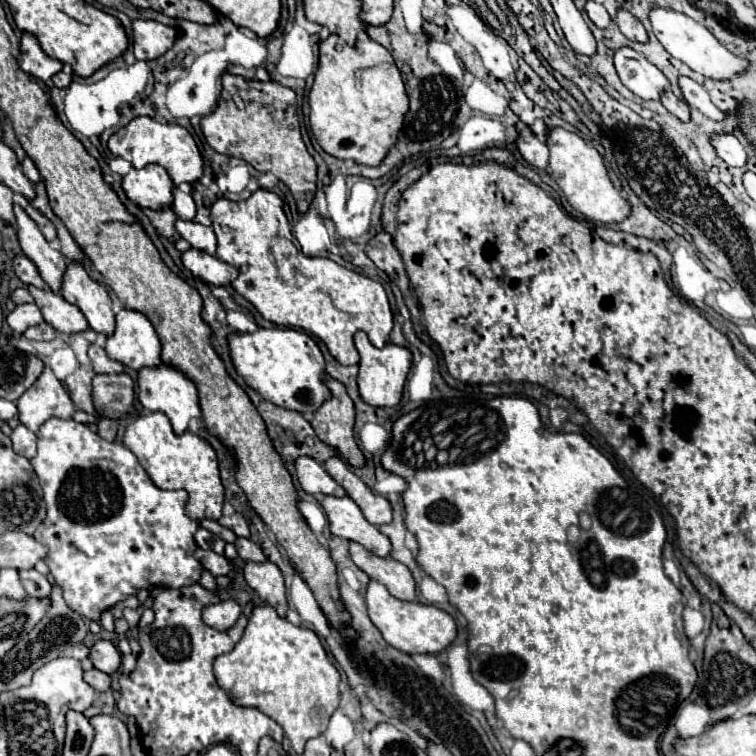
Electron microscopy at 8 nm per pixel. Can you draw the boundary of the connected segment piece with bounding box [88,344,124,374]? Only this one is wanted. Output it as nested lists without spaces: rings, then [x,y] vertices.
[[[96,344],[90,346],[88,356],[90,356],[90,362],[92,362],[96,374],[120,374],[120,372],[124,372],[124,366],[120,362],[110,360],[108,354],[104,352],[104,348],[100,348]]]

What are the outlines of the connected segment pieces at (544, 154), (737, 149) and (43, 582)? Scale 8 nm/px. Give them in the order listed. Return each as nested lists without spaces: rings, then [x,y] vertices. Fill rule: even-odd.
[[[530,132],[520,134],[516,140],[516,146],[518,146],[518,152],[522,154],[522,158],[530,166],[534,166],[534,168],[546,168],[548,166],[548,148],[534,134],[530,134]]]
[[[718,134],[718,136],[714,136],[712,146],[714,146],[714,150],[718,152],[718,156],[728,166],[742,168],[746,164],[746,160],[748,160],[748,154],[746,154],[744,146],[736,140],[734,134]]]
[[[34,568],[32,570],[18,570],[18,574],[20,574],[20,582],[22,582],[28,596],[32,596],[32,598],[50,596],[50,582],[46,576],[36,572]]]

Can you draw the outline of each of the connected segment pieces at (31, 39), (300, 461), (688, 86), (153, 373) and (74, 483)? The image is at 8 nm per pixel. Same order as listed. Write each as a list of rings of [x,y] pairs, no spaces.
[[[24,32],[20,38],[18,64],[26,74],[32,74],[32,76],[40,78],[42,82],[48,82],[56,72],[62,70],[62,62],[46,56],[44,50],[40,48],[36,36],[28,34],[28,32]]]
[[[296,458],[296,476],[298,482],[302,486],[304,492],[320,498],[326,494],[332,496],[344,496],[344,488],[340,484],[336,484],[330,474],[324,470],[324,466],[320,462],[316,462],[314,458]]]
[[[680,78],[680,88],[682,88],[684,100],[688,102],[690,108],[698,108],[704,116],[708,116],[710,120],[716,120],[716,122],[722,122],[726,118],[726,114],[710,102],[710,96],[704,86],[696,84],[690,78]]]
[[[162,364],[158,368],[142,368],[138,372],[138,400],[148,412],[162,412],[170,418],[174,434],[184,434],[190,428],[190,420],[200,420],[200,402],[196,386],[178,370]]]
[[[50,418],[46,420],[40,430],[38,430],[38,452],[36,456],[30,460],[32,466],[34,466],[34,472],[38,474],[40,478],[40,486],[44,490],[44,502],[46,502],[46,518],[42,520],[42,524],[38,526],[38,530],[34,532],[34,538],[42,544],[48,546],[48,568],[50,568],[50,574],[54,576],[56,584],[62,588],[62,596],[66,600],[66,604],[78,612],[82,618],[88,618],[88,620],[100,620],[100,614],[110,610],[114,604],[122,602],[126,596],[132,596],[132,594],[138,594],[138,590],[142,588],[152,588],[152,586],[168,586],[168,588],[182,588],[182,586],[192,586],[198,582],[200,574],[202,574],[202,564],[194,558],[194,550],[196,550],[196,544],[194,544],[194,534],[196,530],[200,528],[200,524],[192,518],[186,516],[184,512],[184,506],[188,502],[188,494],[186,490],[160,490],[152,484],[152,480],[148,478],[148,474],[144,472],[144,468],[138,464],[136,456],[122,444],[118,442],[108,442],[108,440],[102,440],[96,432],[92,432],[86,424],[78,424],[74,420],[60,420],[60,418]]]

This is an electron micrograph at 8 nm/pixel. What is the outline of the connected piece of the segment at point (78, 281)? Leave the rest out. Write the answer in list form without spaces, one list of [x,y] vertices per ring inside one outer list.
[[[68,262],[62,282],[62,298],[78,306],[96,334],[110,336],[114,332],[114,312],[110,290],[100,284],[80,262]]]

